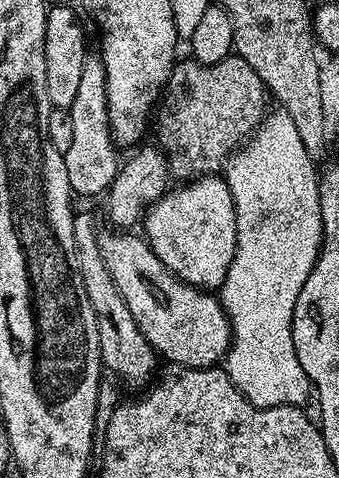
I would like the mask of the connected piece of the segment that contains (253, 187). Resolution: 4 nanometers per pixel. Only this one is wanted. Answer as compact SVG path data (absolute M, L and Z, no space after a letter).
M282 108L275 109L266 113L261 119L261 125L257 127L255 133L238 149L230 154L228 162L223 168L223 177L229 185L229 191L233 197L235 204L235 216L237 217L237 247L235 248L235 256L231 260L231 268L225 277L225 283L219 287L219 297L221 307L225 310L225 315L229 318L229 329L231 331L231 341L229 343L229 353L223 359L223 369L226 376L231 380L231 384L235 384L235 388L244 394L245 399L262 410L271 408L272 406L296 406L304 407L305 401L311 398L311 383L307 372L303 372L303 364L299 364L299 356L295 356L295 344L293 343L293 313L295 312L295 300L299 296L299 292L303 288L303 284L307 284L307 276L311 272L311 268L316 264L321 253L321 209L319 208L319 170L315 165L315 160L311 156L307 156L307 148L303 148L303 140L299 136L295 123L291 120L291 116L287 116L287 112Z

